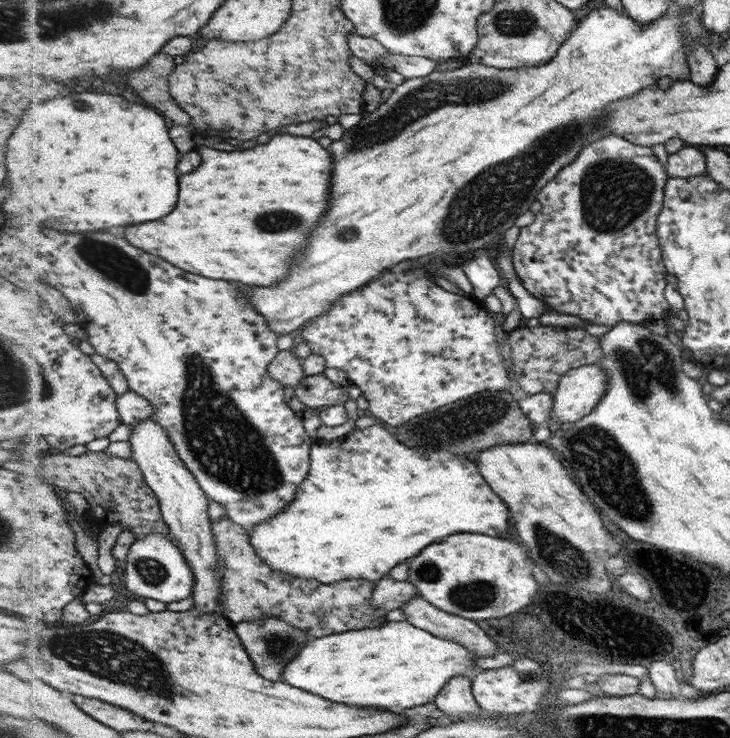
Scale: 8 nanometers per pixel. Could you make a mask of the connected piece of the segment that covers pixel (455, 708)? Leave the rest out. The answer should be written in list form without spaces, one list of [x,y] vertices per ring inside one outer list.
[[[472,675],[456,676],[444,685],[442,692],[435,698],[437,710],[451,716],[489,716],[475,701],[471,691]]]

